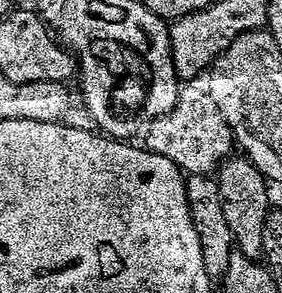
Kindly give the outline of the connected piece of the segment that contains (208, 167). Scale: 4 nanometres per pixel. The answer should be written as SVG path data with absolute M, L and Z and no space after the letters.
M185 86L178 91L175 106L169 112L162 112L143 133L144 147L155 154L163 154L171 158L177 168L189 174L209 174L226 159L225 153L225 119L216 100L201 100L201 92L197 88Z

